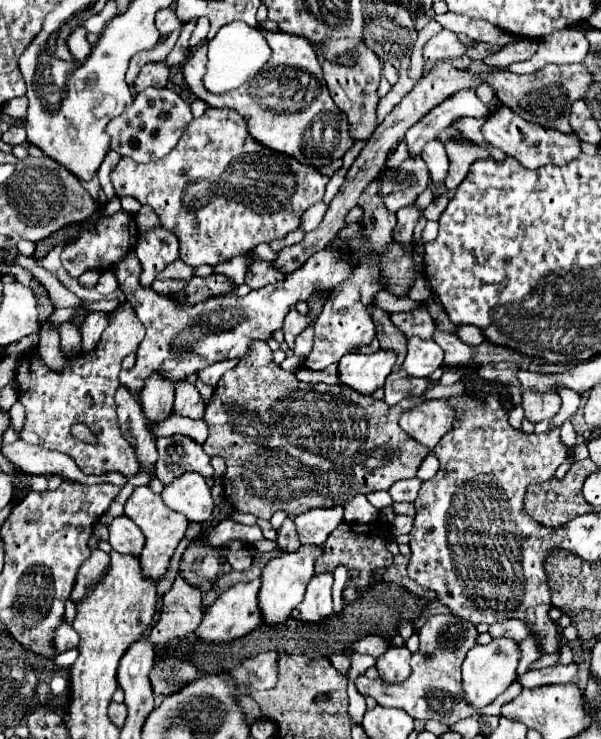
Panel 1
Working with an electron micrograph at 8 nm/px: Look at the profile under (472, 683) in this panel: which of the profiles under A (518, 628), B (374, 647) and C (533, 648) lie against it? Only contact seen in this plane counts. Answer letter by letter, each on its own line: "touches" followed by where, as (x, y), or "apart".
A: touches (507, 638)
B: apart
C: touches (519, 660)

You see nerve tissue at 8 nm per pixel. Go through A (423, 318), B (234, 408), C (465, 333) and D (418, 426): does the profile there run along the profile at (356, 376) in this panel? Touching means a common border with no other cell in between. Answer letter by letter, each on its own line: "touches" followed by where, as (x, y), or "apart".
A: apart
B: touches (354, 389)
C: apart
D: apart

